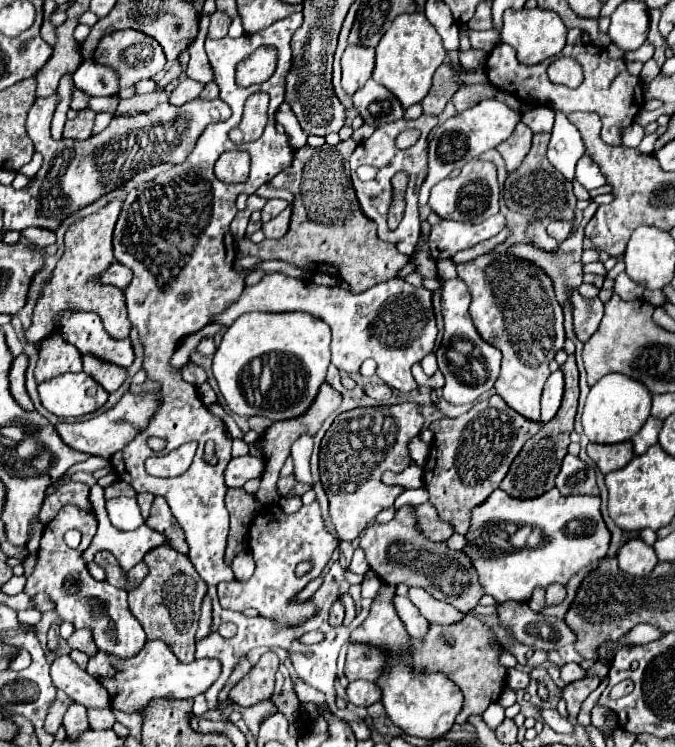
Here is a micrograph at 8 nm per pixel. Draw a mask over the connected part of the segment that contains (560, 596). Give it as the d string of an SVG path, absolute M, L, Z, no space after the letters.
M551 584L546 589L546 604L548 606L557 605L566 597L566 590L561 584Z

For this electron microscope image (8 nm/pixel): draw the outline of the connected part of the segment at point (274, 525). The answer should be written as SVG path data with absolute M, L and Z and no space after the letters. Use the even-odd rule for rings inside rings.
M313 502L311 506L303 506L297 514L287 516L281 512L278 505L264 506L261 514L251 522L249 528L249 550L255 558L255 574L247 582L221 582L217 584L219 604L227 610L245 610L257 608L261 616L279 620L281 624L299 624L305 618L315 614L315 606L299 602L289 604L289 600L307 586L313 578L321 574L325 564L329 562L333 550L339 546L339 540L325 530L319 504ZM299 562L311 562L311 570L305 576L297 576L295 568Z

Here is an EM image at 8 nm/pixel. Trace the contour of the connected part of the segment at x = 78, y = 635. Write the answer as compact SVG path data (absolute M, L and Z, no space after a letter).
M75 630L75 632L71 634L71 638L67 640L67 644L69 644L69 648L77 648L77 650L85 652L89 658L93 658L95 652L99 652L97 646L93 644L93 638L91 638L89 632L85 632L85 630Z

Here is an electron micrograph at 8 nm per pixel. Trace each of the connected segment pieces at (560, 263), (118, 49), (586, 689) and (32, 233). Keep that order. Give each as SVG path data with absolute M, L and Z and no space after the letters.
M592 201L589 206L583 210L583 220L581 220L579 228L569 236L569 240L561 242L559 248L557 248L555 252L547 252L547 250L535 248L533 244L513 244L513 246L507 250L509 254L513 254L513 256L517 256L517 258L523 258L523 260L529 260L529 262L533 262L535 266L539 266L541 270L545 270L547 276L549 276L551 282L553 282L557 302L559 302L561 306L569 308L569 310L571 310L569 292L571 292L571 290L577 290L579 284L583 282L583 280L581 280L581 276L583 276L583 272L581 272L581 266L583 266L583 264L581 264L581 252L583 252L583 230L585 230L585 225L591 220L597 208L598 204Z
M133 28L105 34L95 48L93 60L101 66L113 68L119 74L119 86L121 88L129 88L137 80L143 80L143 78L153 78L165 66L165 54L163 54L163 48L159 46L159 42L153 40L151 36L139 32L139 30L133 30Z
M589 676L589 678L581 678L577 682L567 684L561 690L561 698L567 702L567 712L571 718L577 718L579 708L583 704L583 700L599 686L599 678L597 676Z
M27 228L21 232L21 236L25 236L33 246L39 246L39 248L55 244L55 232L49 232L45 228Z

